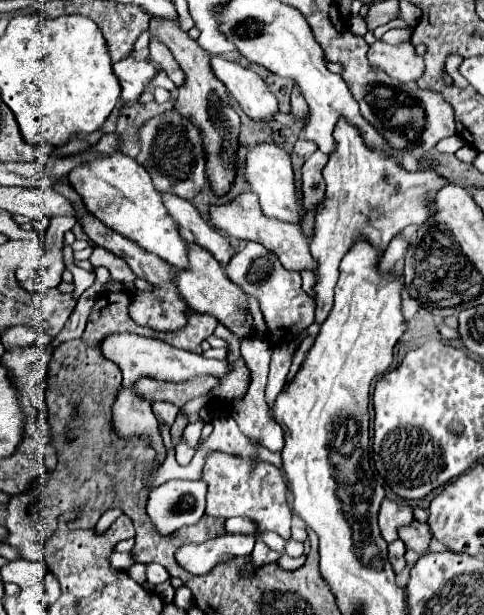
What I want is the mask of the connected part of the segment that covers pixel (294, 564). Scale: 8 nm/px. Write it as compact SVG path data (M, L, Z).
M281 555L281 559L277 561L277 565L281 565L285 571L299 569L303 563L305 563L305 555L301 555L301 557L297 557L297 559L293 559L293 557L289 557L289 555Z

